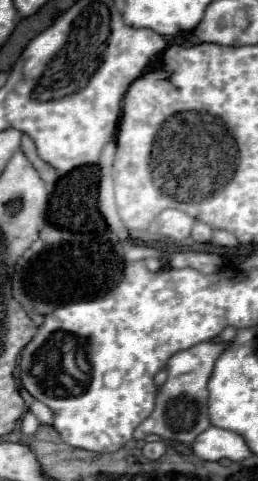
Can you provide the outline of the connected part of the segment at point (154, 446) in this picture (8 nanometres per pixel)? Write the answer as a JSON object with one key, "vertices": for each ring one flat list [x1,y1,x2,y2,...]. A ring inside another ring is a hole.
{"vertices":[[149,441,143,445,143,457,149,461,157,461,159,457,163,457,167,451,167,447,161,441]]}

